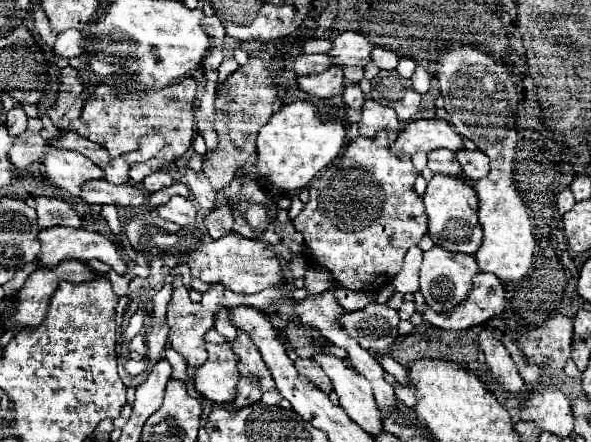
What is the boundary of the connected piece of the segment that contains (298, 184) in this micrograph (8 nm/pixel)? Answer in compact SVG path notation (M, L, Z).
M296 101L284 105L276 115L270 117L270 121L258 133L256 141L258 175L266 183L282 191L304 189L322 169L334 163L334 159L342 149L346 127L336 121L338 119L334 115L330 115L330 119L324 119L320 115L320 109L308 101Z

